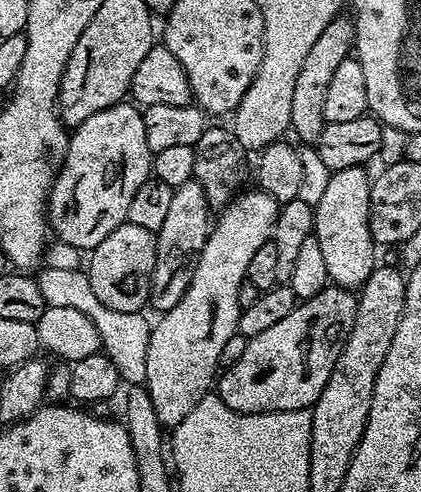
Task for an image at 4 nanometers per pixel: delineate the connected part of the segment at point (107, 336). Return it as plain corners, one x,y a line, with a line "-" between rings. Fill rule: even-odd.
69,265
63,268
46,266
38,272
37,278
46,306
63,307
66,311
77,310
85,317
91,318
100,333
103,351
115,363
122,380
135,387
144,384
147,375
147,348
152,326
142,312
117,312
99,303
91,288
88,274
84,270
72,269

